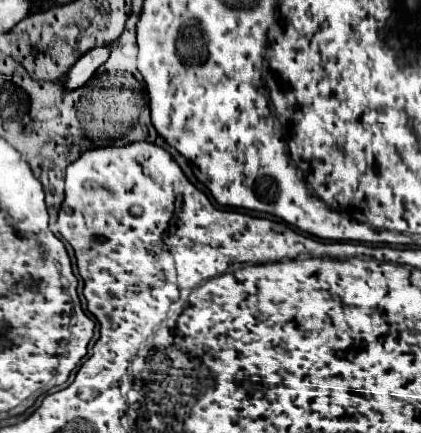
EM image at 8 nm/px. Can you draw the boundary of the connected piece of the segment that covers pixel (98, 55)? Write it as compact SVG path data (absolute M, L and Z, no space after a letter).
M95 48L87 56L81 56L81 60L77 60L75 66L69 70L65 86L69 90L83 86L95 74L95 70L109 58L109 52L111 52L111 48Z

